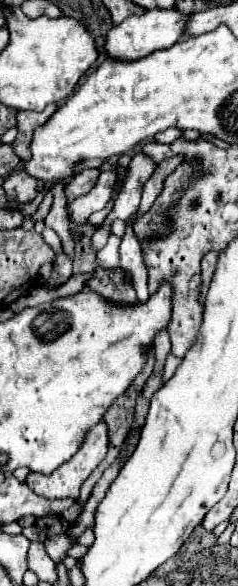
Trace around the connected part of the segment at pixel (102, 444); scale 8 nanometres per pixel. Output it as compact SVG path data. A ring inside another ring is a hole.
M100 423L94 429L90 429L88 437L84 437L82 447L78 449L76 457L72 457L72 461L66 461L60 469L56 469L50 475L30 473L26 483L36 495L46 499L64 499L64 497L78 499L80 485L100 465L106 451L108 451L108 427L106 423Z

